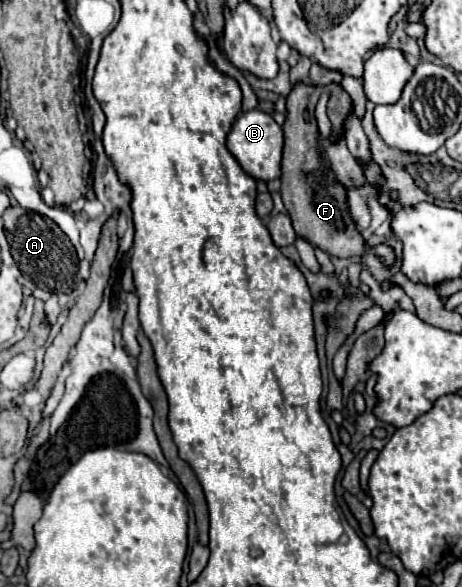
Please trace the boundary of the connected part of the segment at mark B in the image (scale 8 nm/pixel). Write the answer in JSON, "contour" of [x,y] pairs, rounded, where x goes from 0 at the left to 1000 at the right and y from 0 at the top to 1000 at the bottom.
{"contour":[[[541,187],[524,191],[498,228],[494,228],[494,256],[506,262],[506,269],[519,276],[519,283],[554,307],[584,310],[606,300],[606,273],[610,273],[610,252],[615,252],[615,225],[597,211],[597,204],[571,191],[571,187]]]}

